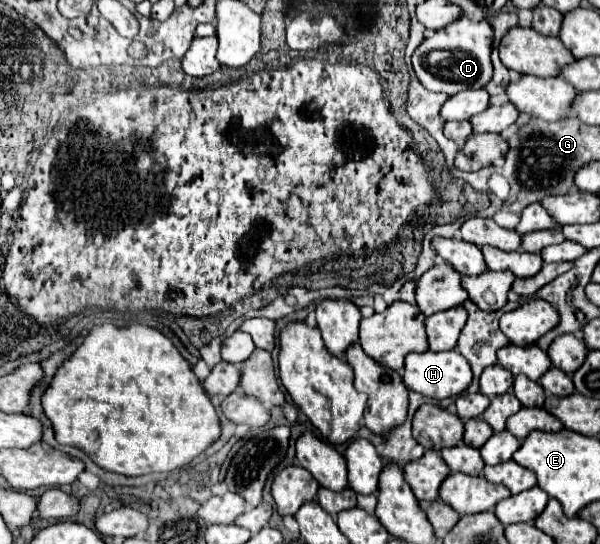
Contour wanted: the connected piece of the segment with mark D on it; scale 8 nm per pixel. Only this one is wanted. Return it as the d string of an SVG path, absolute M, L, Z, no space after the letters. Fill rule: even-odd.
M459 17L457 21L449 23L443 29L437 29L433 35L423 39L423 43L411 55L413 71L417 79L421 81L421 85L429 91L441 91L447 95L455 95L465 89L481 89L489 83L491 73L493 73L493 65L489 59L491 41L493 41L493 29L485 19L473 21L469 17ZM431 51L449 51L451 55L445 61L429 63L427 57Z

